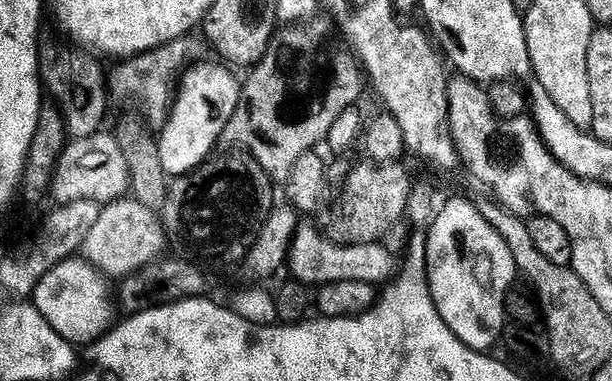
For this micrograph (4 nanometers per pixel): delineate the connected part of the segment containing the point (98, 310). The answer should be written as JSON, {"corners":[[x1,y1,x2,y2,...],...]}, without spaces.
{"corners":[[67,259,52,267,49,277,40,279,36,290,37,307,65,341,75,347,89,347,107,333,115,320,112,289,106,284,107,278,85,260]]}

